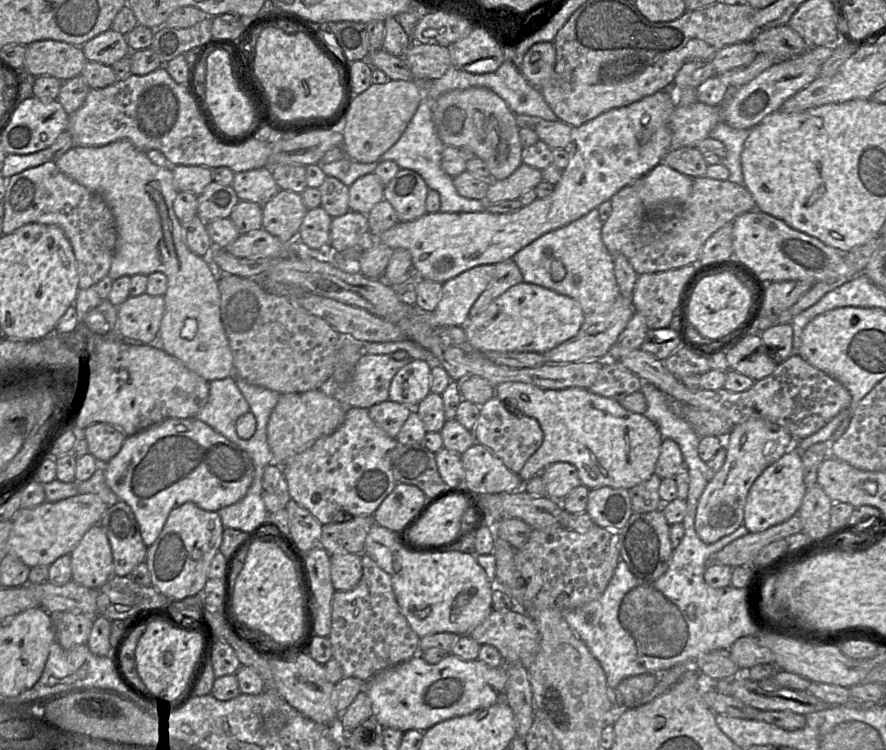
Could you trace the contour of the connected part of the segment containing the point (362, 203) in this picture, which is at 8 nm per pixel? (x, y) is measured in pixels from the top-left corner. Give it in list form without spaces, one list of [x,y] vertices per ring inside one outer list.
[[[366,174],[349,186],[349,210],[368,215],[384,199],[385,185],[374,174]]]

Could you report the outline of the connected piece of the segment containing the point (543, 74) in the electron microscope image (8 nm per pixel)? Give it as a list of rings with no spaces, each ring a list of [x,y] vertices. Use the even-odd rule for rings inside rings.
[[[538,42],[524,55],[520,71],[534,87],[541,89],[551,78],[556,61],[553,42]]]

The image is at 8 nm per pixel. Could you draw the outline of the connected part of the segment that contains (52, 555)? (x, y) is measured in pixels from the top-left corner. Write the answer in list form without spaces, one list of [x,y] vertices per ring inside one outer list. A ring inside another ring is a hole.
[[[78,494],[55,503],[21,509],[12,519],[8,553],[16,555],[28,567],[50,566],[62,556],[70,555],[85,533],[98,525],[107,504],[96,494]]]

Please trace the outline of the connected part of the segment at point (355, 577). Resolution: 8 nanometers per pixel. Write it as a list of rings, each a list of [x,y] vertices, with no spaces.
[[[332,554],[331,580],[335,591],[352,590],[363,574],[361,554]]]

